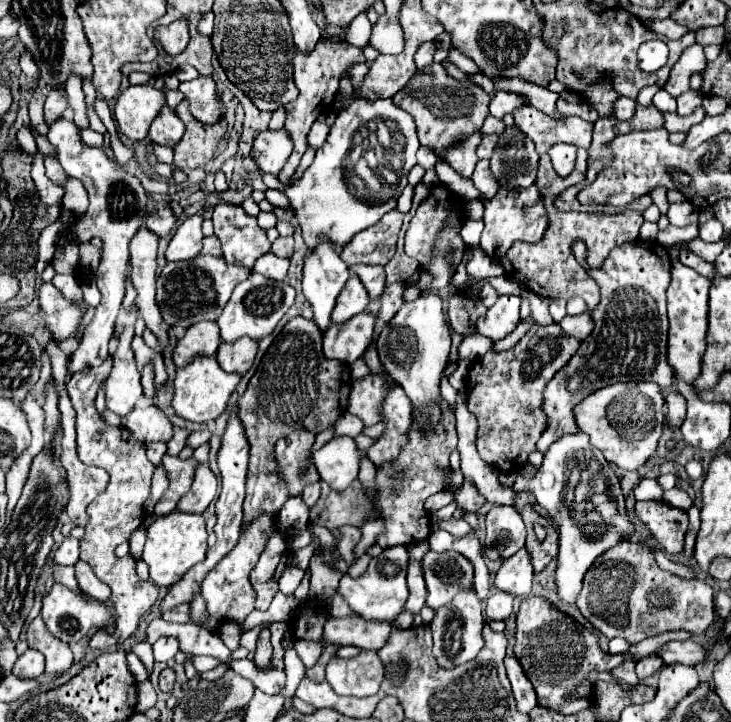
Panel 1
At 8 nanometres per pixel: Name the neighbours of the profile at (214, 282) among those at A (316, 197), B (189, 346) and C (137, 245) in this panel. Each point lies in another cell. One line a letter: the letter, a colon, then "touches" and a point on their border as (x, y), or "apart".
A: apart
B: touches (200, 321)
C: touches (155, 300)

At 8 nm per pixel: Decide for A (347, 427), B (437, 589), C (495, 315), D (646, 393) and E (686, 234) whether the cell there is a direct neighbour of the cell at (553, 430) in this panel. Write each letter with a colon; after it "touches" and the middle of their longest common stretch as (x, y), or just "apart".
A: apart
B: apart
C: apart
D: touches (608, 385)
E: touches (660, 244)

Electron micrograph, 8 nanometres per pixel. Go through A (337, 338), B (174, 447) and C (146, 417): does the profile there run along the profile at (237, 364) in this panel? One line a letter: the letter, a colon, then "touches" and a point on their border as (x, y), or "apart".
A: apart
B: apart
C: apart

